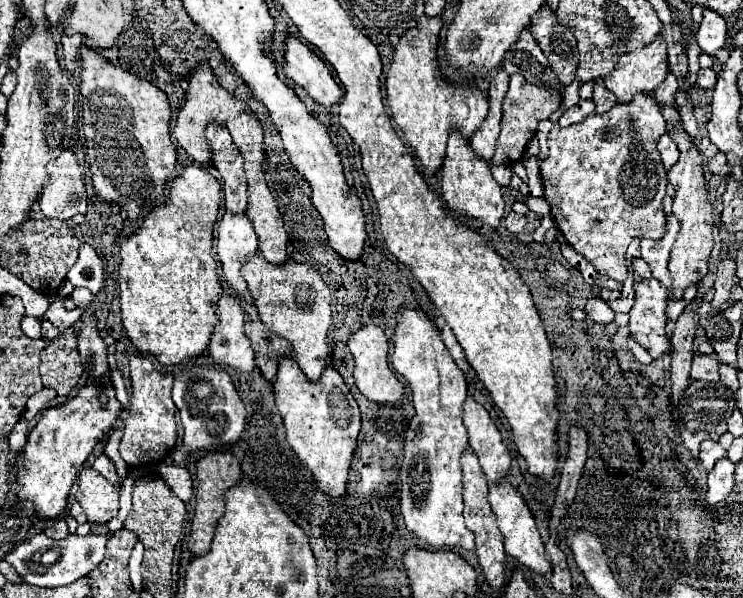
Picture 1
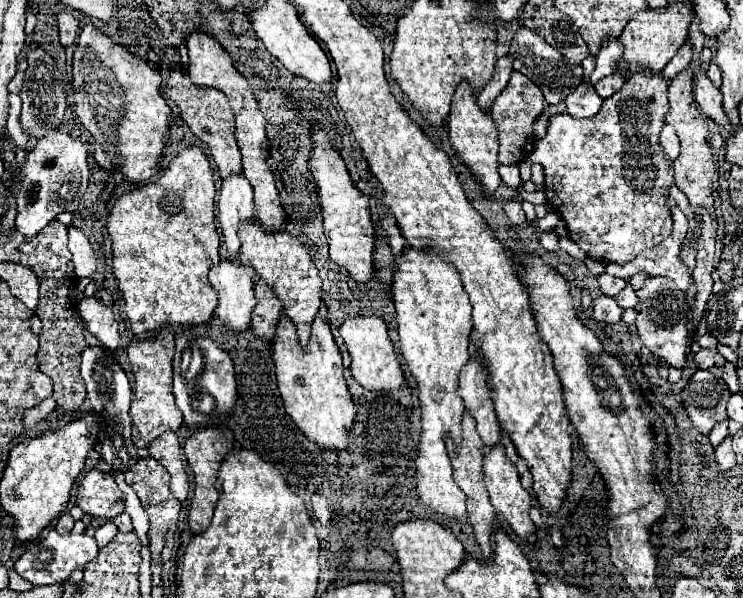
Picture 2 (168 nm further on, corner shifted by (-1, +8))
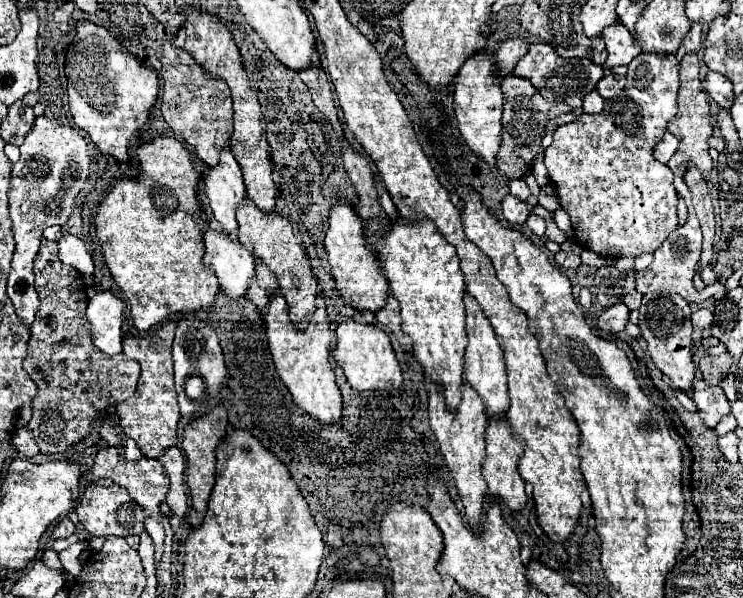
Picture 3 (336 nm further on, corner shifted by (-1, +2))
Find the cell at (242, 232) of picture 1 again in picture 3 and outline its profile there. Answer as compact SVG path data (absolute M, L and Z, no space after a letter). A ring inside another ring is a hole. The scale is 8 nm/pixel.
M225 148L219 156L219 166L211 168L205 176L205 194L209 196L209 206L213 216L221 224L223 232L237 236L237 206L247 198L241 168L233 158L231 150Z

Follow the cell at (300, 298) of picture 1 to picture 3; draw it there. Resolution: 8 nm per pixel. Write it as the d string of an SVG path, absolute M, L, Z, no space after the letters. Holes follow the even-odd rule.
M245 198L241 202L241 206L237 208L237 222L239 222L239 242L247 246L247 250L259 260L265 262L265 266L277 276L279 282L279 290L283 294L283 298L289 304L289 316L291 322L301 330L309 324L309 318L315 310L315 298L319 292L319 280L311 270L311 262L309 256L303 248L303 244L299 242L295 228L291 226L289 218L271 212L265 214L261 212L249 198Z

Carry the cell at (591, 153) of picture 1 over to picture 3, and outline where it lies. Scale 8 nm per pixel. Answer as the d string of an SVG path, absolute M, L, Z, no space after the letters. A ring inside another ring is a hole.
M639 54L627 70L627 84L615 96L605 100L601 114L581 114L577 120L557 126L553 144L545 148L545 168L559 198L561 208L571 216L575 240L603 258L637 258L645 252L655 252L665 238L677 228L677 192L673 188L673 172L667 164L653 158L653 146L665 134L667 122L677 114L679 64L675 56Z

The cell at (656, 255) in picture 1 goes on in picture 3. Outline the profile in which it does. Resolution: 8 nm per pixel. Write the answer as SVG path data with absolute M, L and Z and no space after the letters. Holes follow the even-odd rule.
M675 176L675 188L677 188L677 194L685 198L687 214L689 214L689 216L687 216L687 222L669 234L669 238L655 250L655 258L653 258L653 262L651 262L645 270L635 270L631 258L615 258L611 264L613 264L619 272L631 272L631 274L635 274L635 284L637 284L637 290L639 290L641 294L669 290L669 292L681 294L687 302L703 302L703 300L711 298L711 296L723 291L725 288L724 285L716 282L714 285L707 286L701 292L695 290L695 286L693 286L693 276L695 276L695 266L697 266L699 254L701 254L701 228L699 228L697 216L695 216L695 212L693 212L691 194L689 194L683 178Z

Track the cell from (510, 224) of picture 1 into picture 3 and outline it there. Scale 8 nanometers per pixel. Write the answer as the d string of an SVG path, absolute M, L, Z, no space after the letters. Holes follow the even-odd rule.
M509 194L503 200L503 216L509 224L525 224L525 220L529 216L529 206L523 200Z

